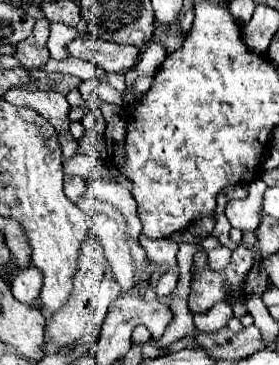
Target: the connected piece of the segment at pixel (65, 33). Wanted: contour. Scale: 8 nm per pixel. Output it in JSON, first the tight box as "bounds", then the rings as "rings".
{"bounds":[47,22,87,60],"rings":[[[51,22],[50,37],[47,42],[47,47],[50,52],[50,57],[57,60],[63,60],[67,57],[66,46],[75,39],[75,33],[83,35],[87,33],[87,23],[79,23],[75,29],[67,27],[62,23]]]}

